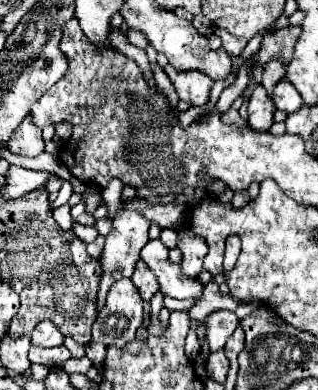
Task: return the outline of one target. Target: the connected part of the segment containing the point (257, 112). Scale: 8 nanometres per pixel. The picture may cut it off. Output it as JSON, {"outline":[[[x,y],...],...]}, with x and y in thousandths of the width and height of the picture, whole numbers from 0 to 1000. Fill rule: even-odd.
{"outline":[[[802,223],[789,254],[783,254],[783,300],[777,315],[796,336],[846,336],[858,315],[865,269],[846,259],[846,238],[833,223]]]}

